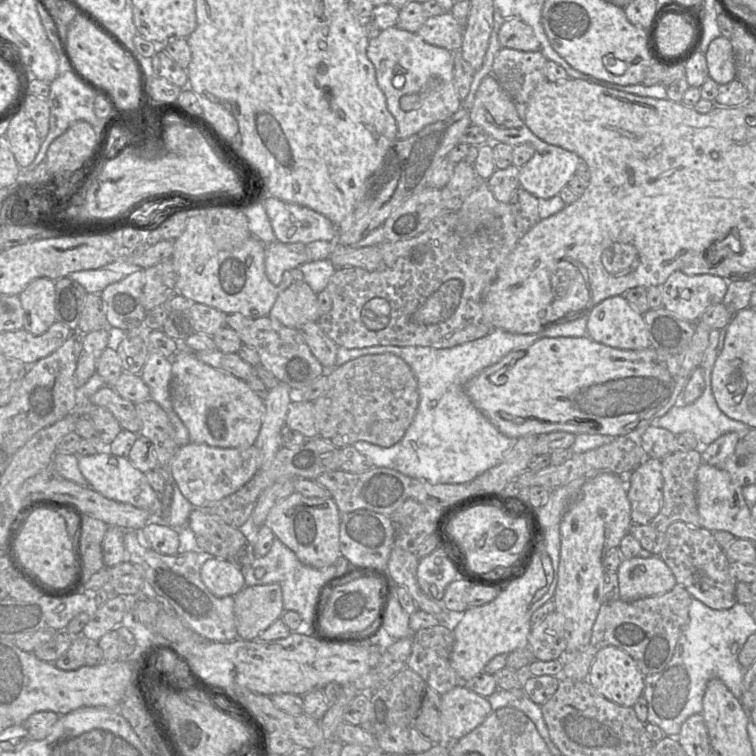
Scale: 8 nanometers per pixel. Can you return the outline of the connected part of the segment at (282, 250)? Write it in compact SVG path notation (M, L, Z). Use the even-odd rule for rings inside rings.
M278 240L266 243L265 270L274 285L279 285L286 270L291 271L307 261L309 257L304 243L283 243Z

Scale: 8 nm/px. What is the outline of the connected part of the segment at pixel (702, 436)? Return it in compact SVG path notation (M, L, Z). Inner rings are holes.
M708 345L708 348L705 352L704 359L702 361L701 367L704 371L704 381L705 389L702 395L692 404L685 405L678 403L673 406L665 415L662 417L656 418L651 422L651 425L654 427L665 428L669 430L674 435L681 434L683 432L691 432L699 440L701 446L708 446L713 443L720 436L729 433L737 432L739 434L746 433L751 429L748 425L743 422L733 420L726 416L718 407L716 400L712 392L712 371L714 368L715 361L719 356L716 350L710 349L711 345Z

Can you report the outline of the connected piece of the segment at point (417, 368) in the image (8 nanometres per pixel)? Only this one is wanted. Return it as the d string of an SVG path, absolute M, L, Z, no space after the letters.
M584 315L534 334L518 334L494 329L481 338L450 348L378 345L347 349L340 346L337 351L336 366L363 355L392 353L410 366L418 382L417 412L403 438L391 447L380 447L366 441L357 441L353 444L355 449L366 456L374 467L390 468L413 478L427 480L432 484L458 484L472 481L501 461L516 439L502 434L475 407L465 392L465 384L510 352L524 350L541 338L587 335L587 319L588 316Z

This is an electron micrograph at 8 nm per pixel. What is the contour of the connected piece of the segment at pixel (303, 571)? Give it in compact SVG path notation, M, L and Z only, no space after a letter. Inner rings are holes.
M275 537L271 550L265 556L256 557L248 569L241 569L241 571L244 574L245 586L279 584L282 590L284 611L293 610L297 612L302 621L311 625L317 592L327 579L335 575L336 565L333 564L321 569L305 565L292 550ZM259 567L266 570L265 576L261 579L257 579L254 575L255 569Z

